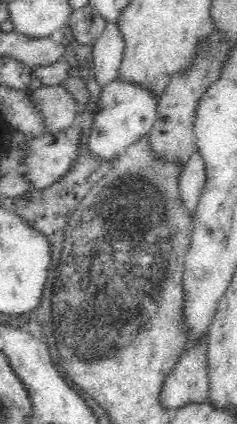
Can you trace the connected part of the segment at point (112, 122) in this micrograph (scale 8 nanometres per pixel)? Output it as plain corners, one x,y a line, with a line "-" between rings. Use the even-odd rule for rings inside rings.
117,75
110,83
102,86
101,100
93,116
93,128
89,131
88,144
96,158
113,160
121,156
127,145
135,143
140,136
151,130
157,120
157,104
160,96
147,85

